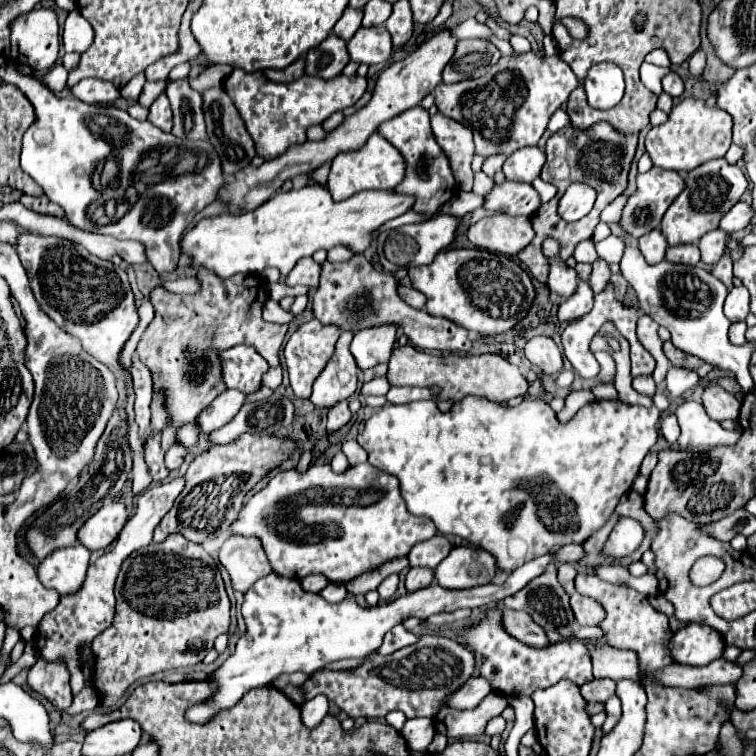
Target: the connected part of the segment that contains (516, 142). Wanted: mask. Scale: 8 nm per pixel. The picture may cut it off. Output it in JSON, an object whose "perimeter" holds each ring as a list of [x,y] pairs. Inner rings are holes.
{"perimeter":[[[529,52],[523,56],[503,56],[481,78],[457,84],[441,82],[433,94],[441,114],[461,122],[473,132],[477,154],[511,156],[519,148],[537,146],[551,114],[567,102],[577,84],[575,74],[559,56],[543,58]]]}

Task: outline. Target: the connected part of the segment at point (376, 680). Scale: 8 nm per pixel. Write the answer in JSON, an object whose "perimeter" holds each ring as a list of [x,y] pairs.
{"perimeter":[[[421,634],[411,646],[405,646],[393,654],[379,654],[377,650],[365,656],[363,664],[351,670],[333,670],[313,674],[301,688],[305,700],[325,694],[329,702],[335,702],[347,716],[355,718],[385,718],[391,710],[405,712],[407,718],[435,716],[441,700],[457,690],[461,682],[471,678],[475,668],[475,656],[455,640]]]}

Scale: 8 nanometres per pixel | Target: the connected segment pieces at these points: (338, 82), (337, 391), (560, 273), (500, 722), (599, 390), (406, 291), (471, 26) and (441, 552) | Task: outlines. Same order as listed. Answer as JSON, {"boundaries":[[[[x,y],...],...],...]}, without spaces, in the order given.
{"boundaries":[[[[235,68],[229,78],[225,80],[225,92],[229,94],[229,98],[233,100],[233,104],[237,106],[239,114],[243,116],[245,120],[245,126],[247,126],[247,132],[251,134],[253,142],[255,142],[255,150],[259,156],[263,156],[265,160],[273,160],[277,156],[281,156],[283,152],[287,152],[291,146],[297,146],[301,142],[307,140],[305,132],[309,126],[313,124],[323,124],[333,112],[339,112],[339,110],[345,110],[349,106],[353,106],[367,90],[367,78],[363,76],[345,76],[345,74],[339,74],[331,80],[321,80],[321,78],[313,78],[313,76],[303,76],[295,82],[289,82],[289,84],[277,84],[277,82],[271,82],[265,78],[263,72],[245,72],[241,68]]],[[[341,332],[335,356],[329,360],[329,366],[325,366],[313,384],[311,402],[315,406],[331,408],[341,400],[347,400],[357,390],[357,362],[349,350],[351,340],[353,332]]],[[[551,260],[551,272],[549,272],[547,286],[553,294],[569,298],[575,294],[577,282],[579,282],[579,278],[577,278],[577,272],[573,268],[569,268],[561,260]]],[[[495,716],[487,722],[487,728],[485,728],[485,734],[487,736],[493,736],[493,734],[499,734],[505,730],[505,718],[503,716]]],[[[600,384],[594,386],[591,391],[596,400],[614,400],[618,398],[618,393],[613,384]]],[[[399,286],[397,294],[399,294],[399,298],[403,298],[403,302],[407,302],[413,308],[423,308],[425,306],[425,296],[419,290],[415,290],[415,288]]],[[[467,18],[459,26],[453,28],[453,34],[463,40],[463,38],[479,38],[479,40],[489,40],[493,36],[491,28],[485,24],[479,24],[475,18]]],[[[435,534],[433,538],[415,544],[411,548],[411,552],[407,554],[411,566],[425,566],[425,568],[435,568],[449,552],[451,552],[451,544],[443,534]]]]}

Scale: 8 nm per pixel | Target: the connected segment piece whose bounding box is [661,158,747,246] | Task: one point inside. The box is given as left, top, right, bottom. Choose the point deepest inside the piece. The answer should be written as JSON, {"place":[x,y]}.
{"place":[713,189]}

